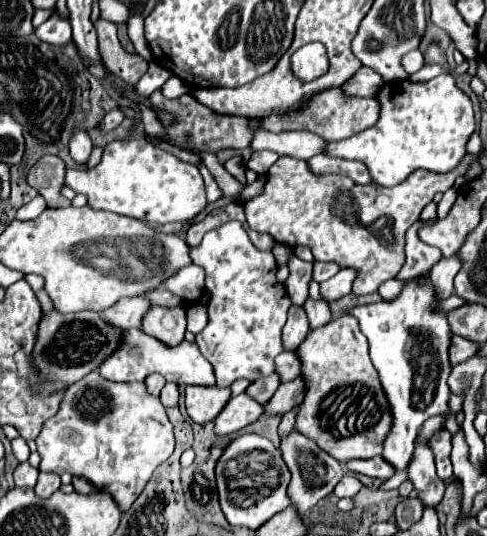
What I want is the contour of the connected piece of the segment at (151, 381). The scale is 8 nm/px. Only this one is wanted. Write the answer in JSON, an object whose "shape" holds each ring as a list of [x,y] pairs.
{"shape":[[[150,373],[148,377],[146,377],[146,387],[150,389],[150,393],[154,393],[154,395],[160,395],[160,391],[162,391],[162,387],[164,387],[164,383],[166,383],[166,379],[160,375],[160,373]]]}

